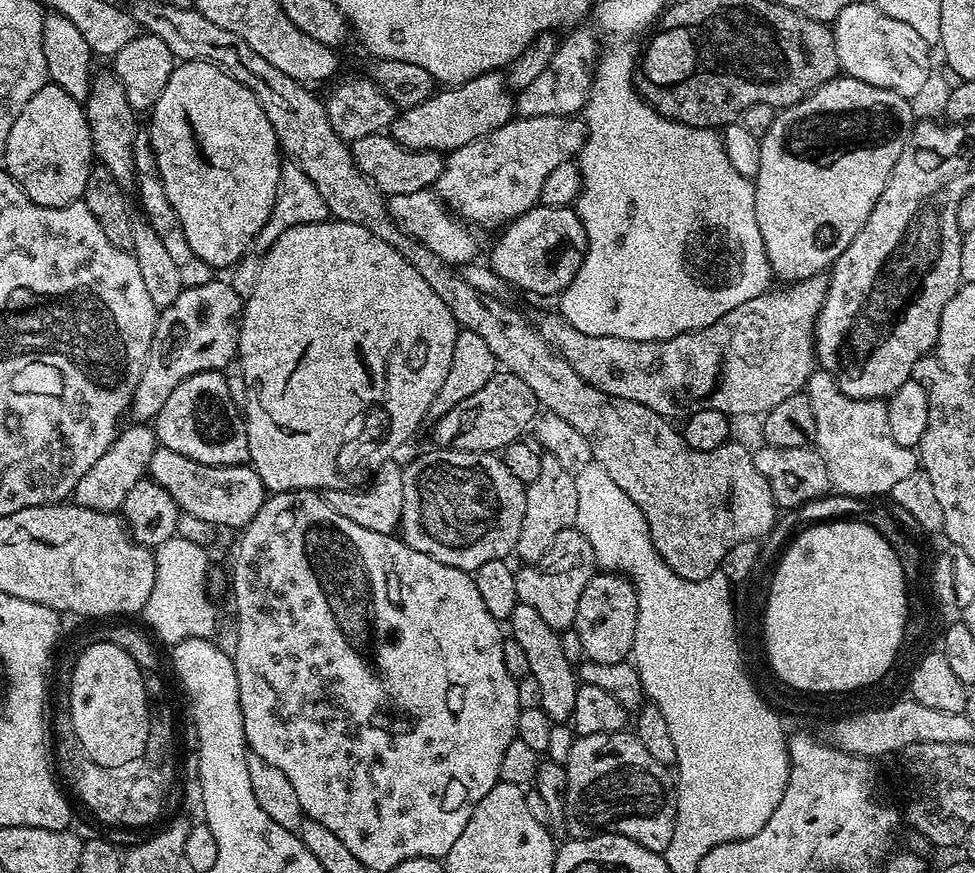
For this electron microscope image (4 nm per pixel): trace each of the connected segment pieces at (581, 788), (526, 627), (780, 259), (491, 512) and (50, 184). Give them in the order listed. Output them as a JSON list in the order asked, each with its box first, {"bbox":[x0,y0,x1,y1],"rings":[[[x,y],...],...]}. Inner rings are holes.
[{"bbox":[564,731,676,854],"rings":[[[631,731],[614,734],[590,734],[576,739],[570,750],[566,765],[568,770],[568,789],[566,790],[566,810],[564,811],[564,830],[571,839],[585,840],[591,836],[601,836],[604,832],[622,834],[627,840],[638,842],[653,854],[663,854],[674,838],[676,821],[676,793],[674,780],[669,769],[656,761],[646,746]]]},{"bbox":[506,602,580,724],"rings":[[[519,602],[514,606],[506,624],[507,627],[512,627],[511,639],[516,640],[518,646],[522,646],[522,651],[526,653],[528,675],[533,676],[539,688],[542,689],[540,709],[551,718],[553,724],[571,721],[580,684],[577,669],[562,654],[560,633],[555,632],[532,607]]]},{"bbox":[754,74,914,282],"rings":[[[841,74],[835,80],[826,82],[821,88],[811,92],[806,98],[802,98],[797,104],[791,104],[788,108],[777,111],[773,125],[770,126],[760,141],[761,162],[754,177],[756,185],[754,214],[758,218],[758,230],[762,234],[768,267],[773,277],[781,276],[784,279],[781,281],[795,282],[805,280],[808,276],[819,276],[825,270],[831,269],[842,254],[842,250],[846,250],[846,246],[850,246],[850,242],[854,242],[854,234],[858,234],[858,230],[862,230],[862,226],[870,218],[870,210],[874,210],[882,190],[888,185],[890,174],[906,146],[908,135],[912,132],[914,123],[912,104],[913,101],[909,97],[898,94],[894,90],[870,86],[866,82],[855,80],[853,76]]]},{"bbox":[399,447,526,574],"rings":[[[433,447],[432,452],[424,452],[421,456],[416,456],[407,465],[403,465],[402,471],[402,514],[400,515],[399,535],[405,544],[409,544],[414,550],[442,562],[446,566],[454,566],[458,570],[475,574],[478,566],[486,566],[486,562],[494,562],[511,557],[516,551],[518,542],[518,530],[522,530],[522,518],[526,514],[526,494],[524,493],[526,485],[518,482],[510,470],[506,470],[503,459],[499,455],[490,452],[463,452],[453,448]]]},{"bbox":[2,83,94,208],"rings":[[[45,83],[37,90],[34,98],[26,102],[24,109],[18,114],[14,126],[10,130],[10,138],[6,142],[6,150],[2,153],[6,171],[14,177],[26,195],[34,202],[51,208],[64,208],[68,204],[77,203],[86,190],[86,178],[94,167],[92,155],[92,135],[88,129],[88,118],[81,101],[75,100],[66,90],[54,83]]]}]

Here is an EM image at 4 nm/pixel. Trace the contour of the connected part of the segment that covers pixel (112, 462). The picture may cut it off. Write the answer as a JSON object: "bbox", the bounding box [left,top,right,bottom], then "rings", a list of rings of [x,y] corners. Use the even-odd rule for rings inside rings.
{"bbox":[74,422,158,513],"rings":[[[136,422],[131,426],[133,428],[128,428],[125,432],[123,429],[108,447],[106,454],[102,454],[102,458],[98,458],[98,462],[86,470],[74,493],[75,503],[90,510],[119,513],[134,482],[145,479],[150,458],[158,447],[156,433],[144,422]]]}

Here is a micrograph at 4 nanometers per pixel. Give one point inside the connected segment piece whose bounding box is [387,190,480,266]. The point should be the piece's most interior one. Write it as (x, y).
(423, 215)

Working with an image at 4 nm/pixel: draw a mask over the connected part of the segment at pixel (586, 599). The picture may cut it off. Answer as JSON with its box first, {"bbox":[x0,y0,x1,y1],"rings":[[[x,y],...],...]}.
{"bbox":[575,571,638,664],"rings":[[[597,571],[586,582],[582,598],[578,598],[575,629],[582,640],[582,650],[587,659],[603,664],[628,660],[634,646],[634,630],[638,626],[638,594],[627,576],[618,572]]]}

